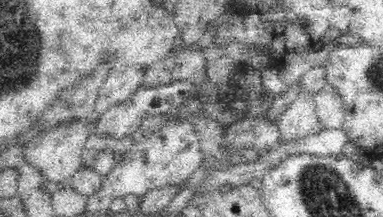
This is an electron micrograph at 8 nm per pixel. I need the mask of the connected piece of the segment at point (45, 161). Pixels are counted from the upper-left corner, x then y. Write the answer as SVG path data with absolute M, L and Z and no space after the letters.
M74 122L69 126L55 127L41 133L37 139L30 143L24 143L22 157L26 164L40 170L40 174L46 179L47 185L52 188L67 186L71 177L84 164L82 148L92 132L91 123Z

